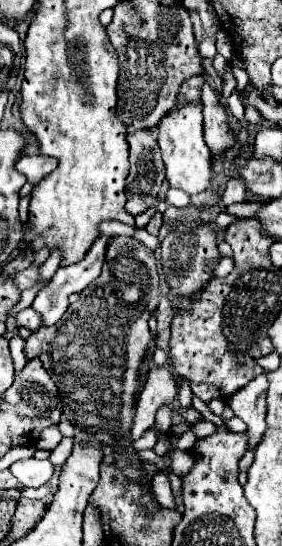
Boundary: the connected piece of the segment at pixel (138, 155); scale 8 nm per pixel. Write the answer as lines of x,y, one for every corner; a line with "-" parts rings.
151,130
129,132
127,142
131,162
131,170
127,176
127,212
137,216
155,206
159,188
165,180
165,168
159,144

